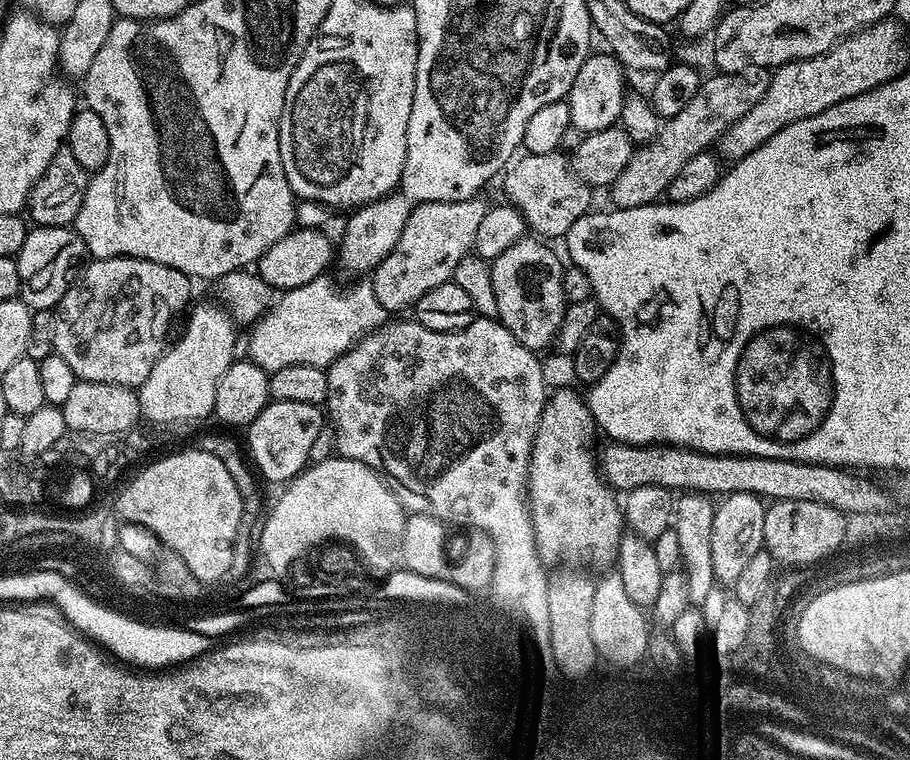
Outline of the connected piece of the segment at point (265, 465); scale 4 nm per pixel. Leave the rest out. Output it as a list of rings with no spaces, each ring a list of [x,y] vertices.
[[[272,400],[258,414],[258,418],[254,418],[251,424],[247,425],[248,432],[248,452],[252,455],[251,463],[256,463],[255,471],[265,476],[268,480],[273,480],[277,486],[283,485],[285,482],[294,479],[299,472],[304,471],[306,465],[313,459],[312,447],[317,447],[318,433],[321,431],[320,416],[322,420],[322,412],[315,404],[307,404],[306,402],[282,402],[281,400]]]

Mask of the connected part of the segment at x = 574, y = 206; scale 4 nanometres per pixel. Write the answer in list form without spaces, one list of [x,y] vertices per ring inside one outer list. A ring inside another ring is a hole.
[[[557,150],[550,154],[524,154],[513,159],[502,173],[507,203],[518,209],[525,225],[540,238],[567,237],[570,226],[593,207],[593,189],[576,177],[569,157],[562,153]]]

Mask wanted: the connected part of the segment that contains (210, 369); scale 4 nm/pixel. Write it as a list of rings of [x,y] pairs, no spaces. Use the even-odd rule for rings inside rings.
[[[219,303],[200,304],[191,309],[192,317],[184,328],[184,333],[176,340],[176,345],[169,347],[156,360],[156,365],[150,370],[143,384],[138,389],[140,397],[140,413],[148,412],[156,420],[180,420],[191,416],[213,415],[214,394],[218,390],[218,382],[222,374],[234,363],[234,344],[238,337],[237,325],[231,316]]]

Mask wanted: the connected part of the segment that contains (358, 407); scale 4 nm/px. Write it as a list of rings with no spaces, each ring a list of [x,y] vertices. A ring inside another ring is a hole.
[[[396,318],[393,319],[396,320],[394,322],[392,320],[384,323],[376,331],[362,337],[326,368],[328,374],[326,416],[327,419],[328,416],[332,419],[330,431],[334,437],[335,451],[348,460],[357,460],[374,469],[384,479],[389,490],[396,495],[400,505],[409,513],[434,516],[441,522],[453,520],[456,524],[469,524],[476,532],[487,528],[488,532],[497,536],[501,545],[500,553],[506,566],[512,566],[514,562],[525,561],[528,564],[536,562],[538,558],[535,553],[536,539],[532,534],[532,520],[528,517],[526,507],[526,475],[536,426],[546,403],[544,372],[540,369],[541,357],[526,346],[522,346],[518,338],[514,338],[514,334],[510,334],[510,330],[506,330],[496,318],[474,318],[462,330],[453,332],[435,332],[417,324],[415,319],[400,319],[404,318]]]

